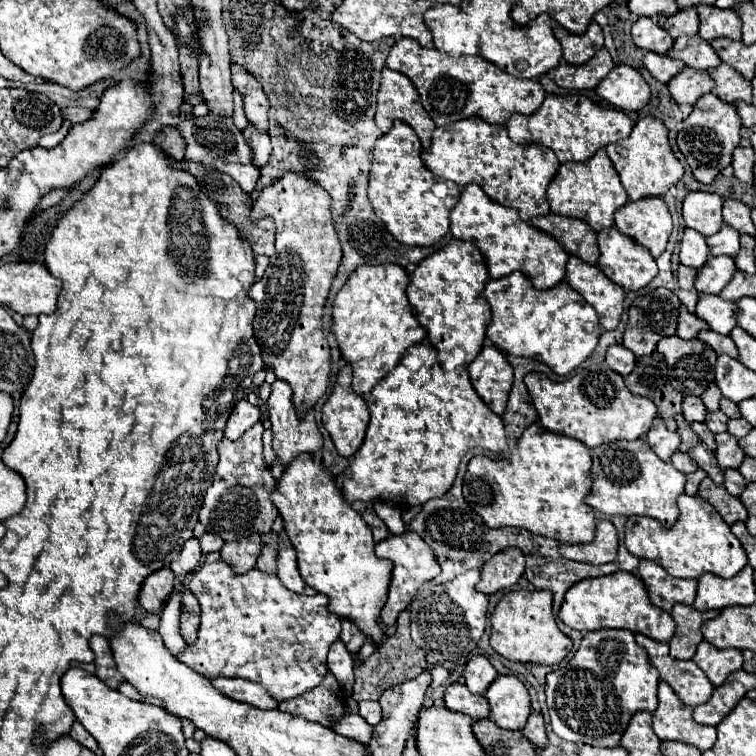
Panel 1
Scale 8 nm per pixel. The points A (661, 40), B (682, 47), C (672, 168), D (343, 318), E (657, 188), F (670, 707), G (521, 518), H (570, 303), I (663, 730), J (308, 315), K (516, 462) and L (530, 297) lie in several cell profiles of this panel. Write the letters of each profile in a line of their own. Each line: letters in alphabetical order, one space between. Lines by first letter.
A
B
C E
D
F I
G K
H L
J

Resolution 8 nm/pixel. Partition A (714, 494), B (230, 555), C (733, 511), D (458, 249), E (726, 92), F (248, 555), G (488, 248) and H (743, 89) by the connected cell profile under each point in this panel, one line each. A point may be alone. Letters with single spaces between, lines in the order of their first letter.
A C
B F
D
E H
G

